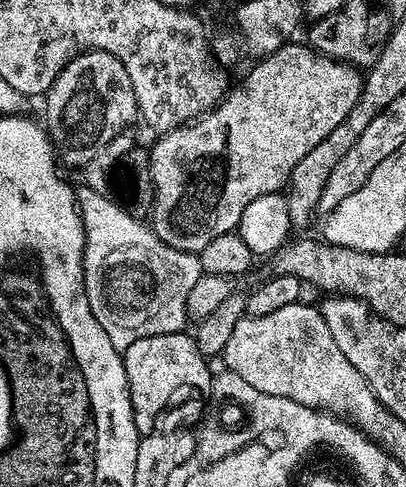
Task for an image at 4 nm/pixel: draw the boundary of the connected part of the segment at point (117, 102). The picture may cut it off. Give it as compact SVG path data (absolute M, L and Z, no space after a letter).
M86 50L70 59L66 68L58 72L43 102L43 125L65 167L87 167L88 162L114 140L114 136L129 129L133 125L131 122L138 118L134 84L130 84L130 75L122 60L101 50Z

